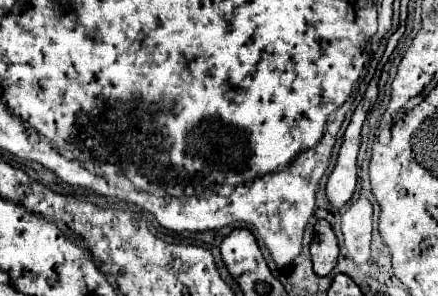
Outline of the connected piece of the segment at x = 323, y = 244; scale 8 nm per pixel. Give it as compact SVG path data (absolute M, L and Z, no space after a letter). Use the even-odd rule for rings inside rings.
M324 219L316 223L310 253L312 253L314 273L320 277L330 275L332 269L336 267L336 261L338 261L338 241L336 241L336 235L332 231L332 225Z

